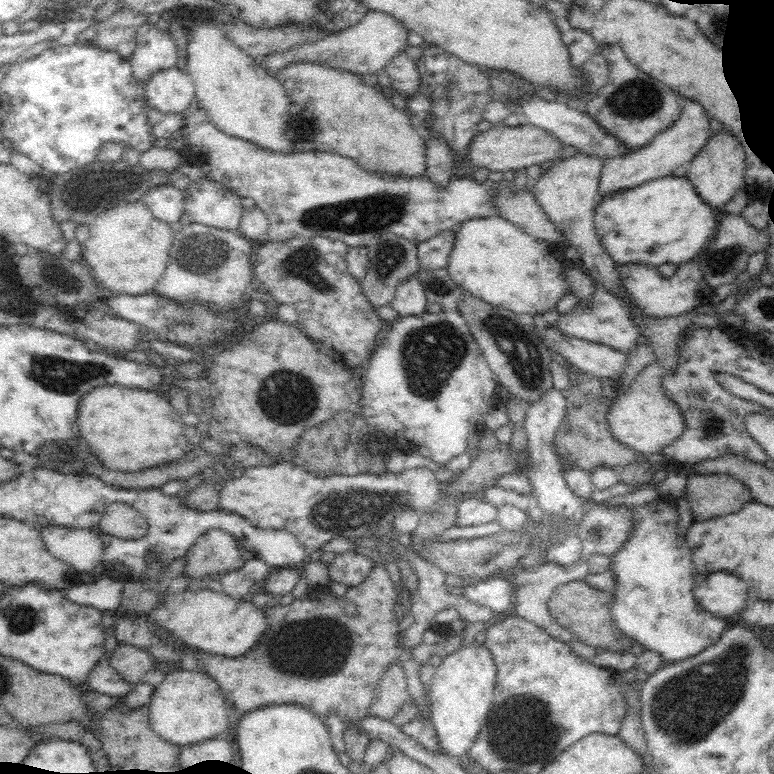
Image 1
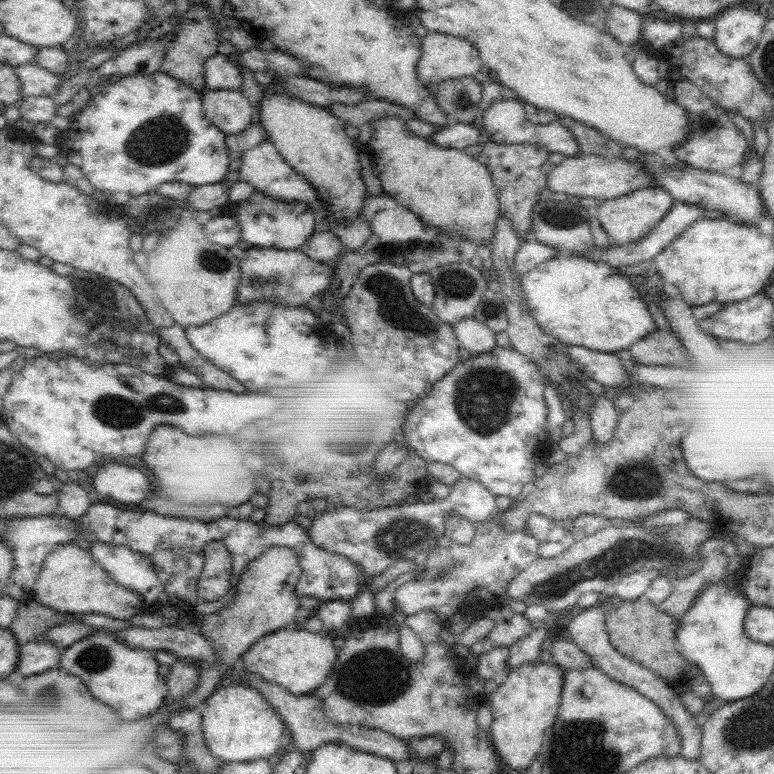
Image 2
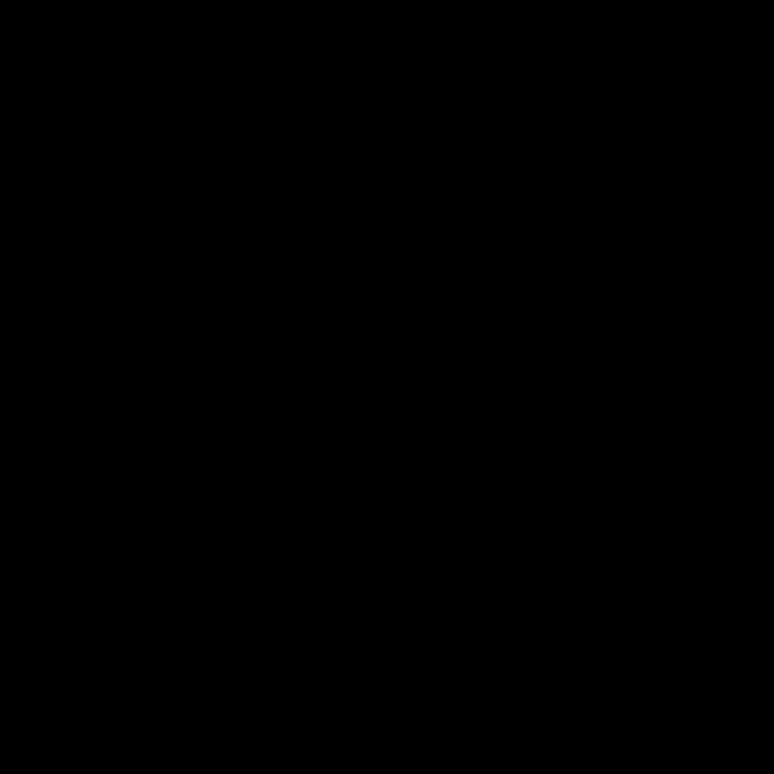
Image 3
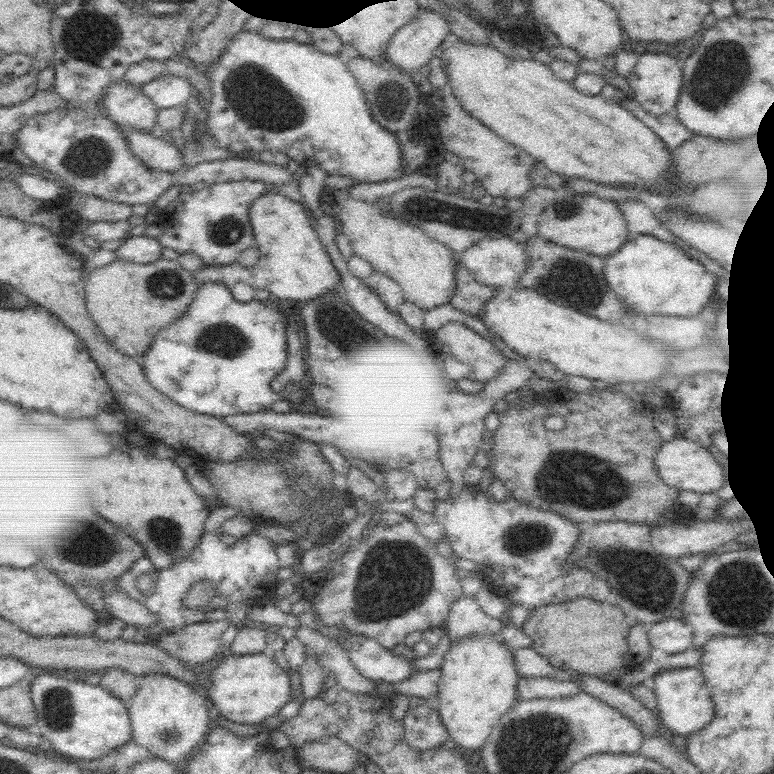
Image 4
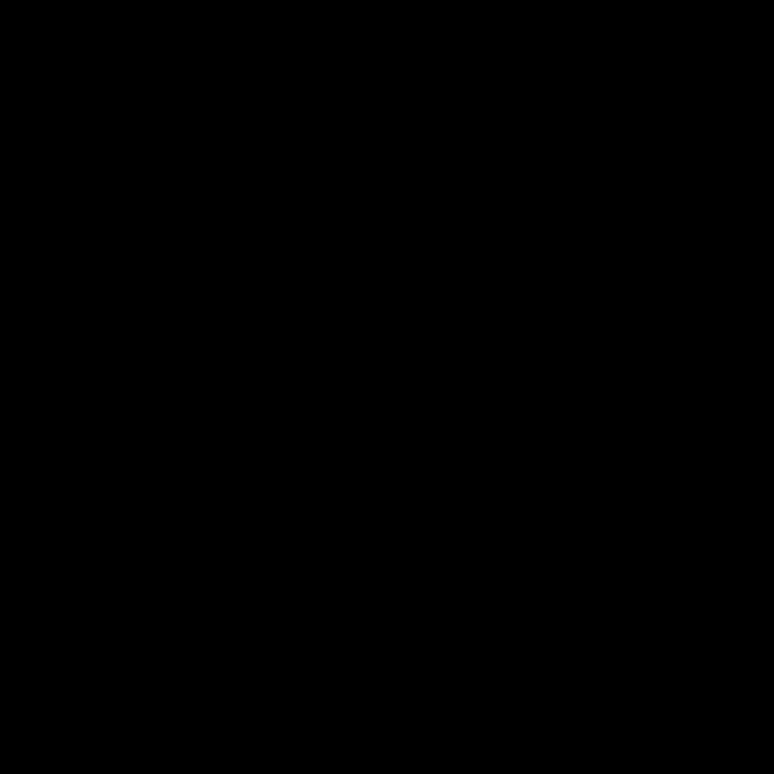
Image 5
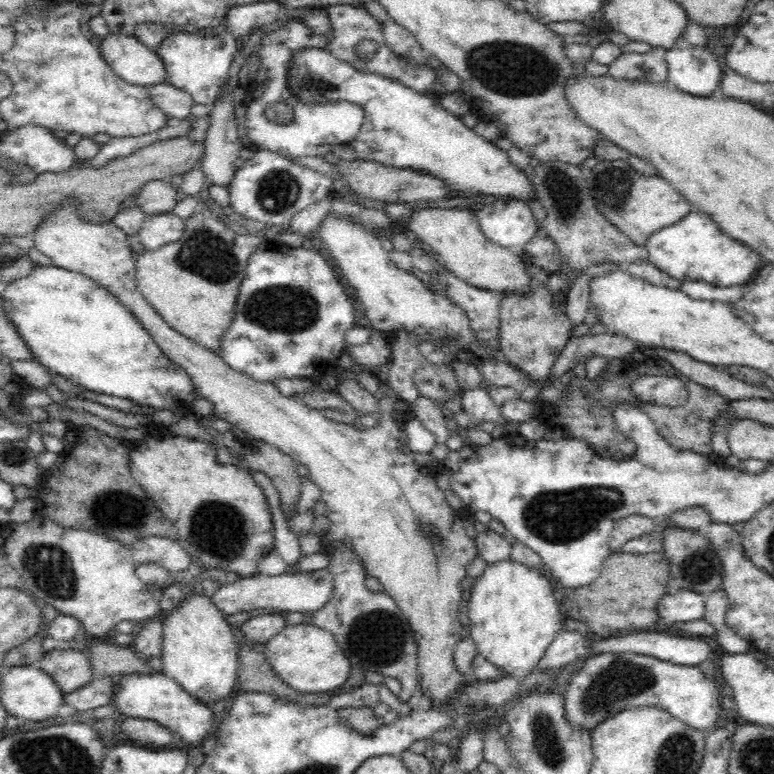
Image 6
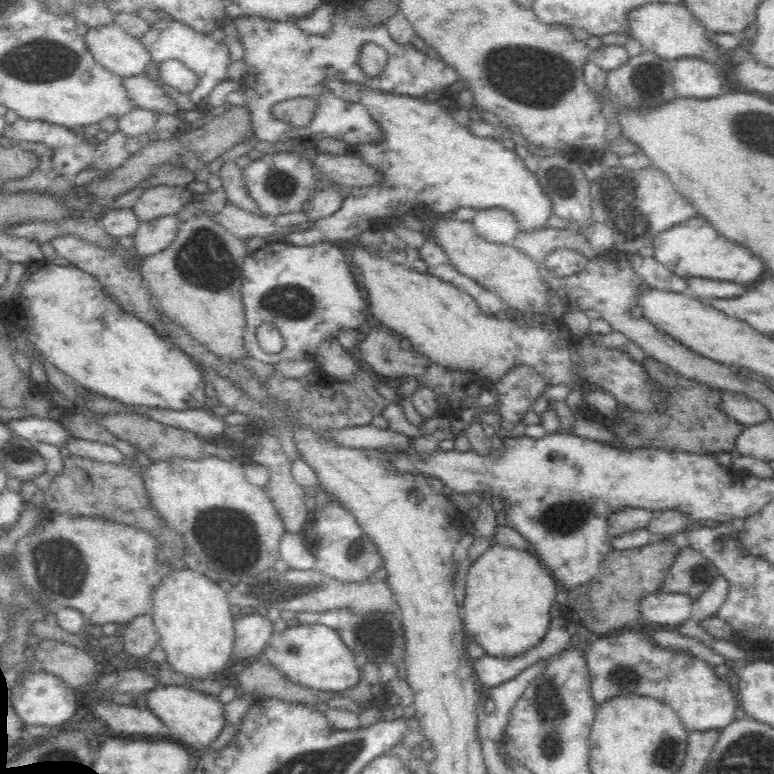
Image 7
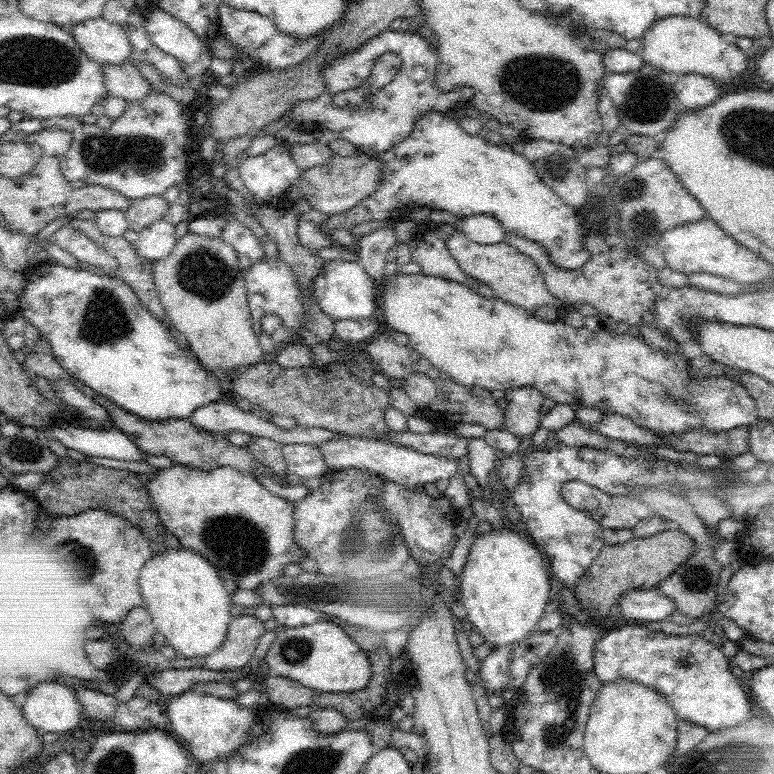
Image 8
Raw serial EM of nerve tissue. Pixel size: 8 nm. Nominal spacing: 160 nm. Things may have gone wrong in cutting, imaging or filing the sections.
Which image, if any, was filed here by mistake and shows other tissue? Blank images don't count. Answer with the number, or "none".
none

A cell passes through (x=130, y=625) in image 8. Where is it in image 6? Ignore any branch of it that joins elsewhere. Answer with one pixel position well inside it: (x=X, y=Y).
(x=148, y=638)

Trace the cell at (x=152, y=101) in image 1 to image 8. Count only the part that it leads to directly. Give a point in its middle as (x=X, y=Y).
(x=103, y=41)

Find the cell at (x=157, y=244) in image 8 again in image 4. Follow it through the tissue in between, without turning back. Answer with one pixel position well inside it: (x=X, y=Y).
(x=141, y=250)

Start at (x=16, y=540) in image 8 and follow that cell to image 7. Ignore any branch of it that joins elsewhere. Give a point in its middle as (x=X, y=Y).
(x=4, y=511)

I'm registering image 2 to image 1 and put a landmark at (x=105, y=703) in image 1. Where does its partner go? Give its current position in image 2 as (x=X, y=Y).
(x=164, y=734)

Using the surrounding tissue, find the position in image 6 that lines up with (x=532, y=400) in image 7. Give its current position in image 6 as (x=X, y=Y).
(x=532, y=400)

